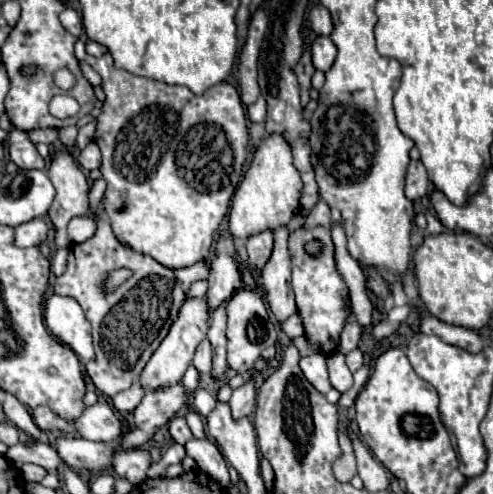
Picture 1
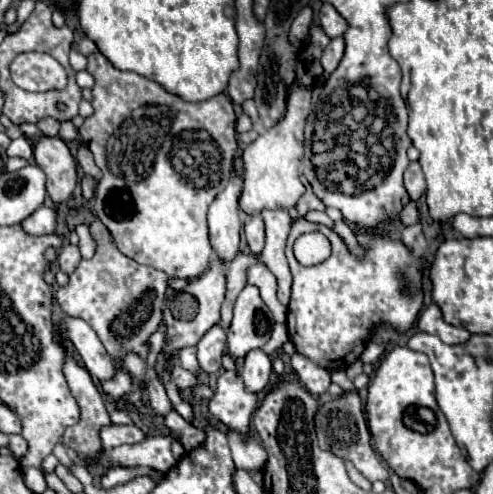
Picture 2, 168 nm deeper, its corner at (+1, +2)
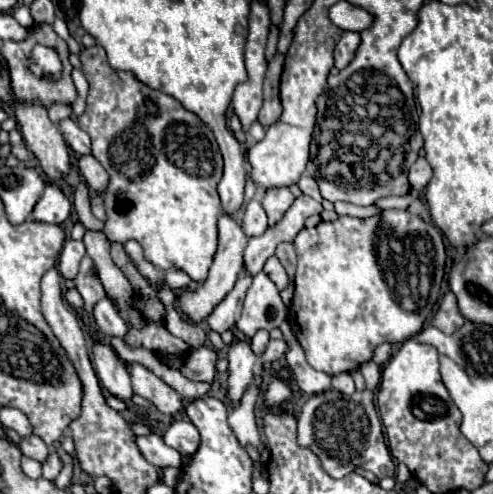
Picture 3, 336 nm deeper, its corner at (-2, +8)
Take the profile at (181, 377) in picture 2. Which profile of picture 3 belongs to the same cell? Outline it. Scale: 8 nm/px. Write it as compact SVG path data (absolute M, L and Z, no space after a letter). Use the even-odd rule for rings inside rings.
M200 346L196 352L188 354L180 372L196 382L212 382L216 374L216 358L218 354L206 346Z

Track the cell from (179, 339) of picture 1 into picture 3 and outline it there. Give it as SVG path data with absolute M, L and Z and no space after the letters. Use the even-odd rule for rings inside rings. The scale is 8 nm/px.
M222 214L218 220L218 252L214 256L214 264L210 266L208 278L204 282L200 282L196 288L186 288L186 290L178 292L178 298L176 298L176 308L188 322L198 324L198 322L206 320L212 314L212 310L220 304L220 300L224 300L224 296L234 288L238 274L244 268L242 252L246 248L246 242L248 242L248 238L242 232L242 228L234 222L234 218Z

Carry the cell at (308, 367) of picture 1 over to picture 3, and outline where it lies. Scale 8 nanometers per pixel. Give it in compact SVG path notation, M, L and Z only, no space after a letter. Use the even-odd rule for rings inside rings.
M282 326L282 332L284 332L284 338L290 346L288 354L286 354L286 362L288 362L288 368L296 380L296 384L306 392L306 394L320 394L320 392L326 392L330 390L330 376L326 372L318 372L314 370L308 362L306 362L306 356L304 356L304 350L300 348L298 340L294 338L290 326Z

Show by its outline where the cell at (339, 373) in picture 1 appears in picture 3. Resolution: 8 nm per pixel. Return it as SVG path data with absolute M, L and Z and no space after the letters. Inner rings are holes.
M368 360L366 364L360 366L360 372L362 372L364 380L366 380L366 388L376 390L376 386L380 382L380 366L374 360Z

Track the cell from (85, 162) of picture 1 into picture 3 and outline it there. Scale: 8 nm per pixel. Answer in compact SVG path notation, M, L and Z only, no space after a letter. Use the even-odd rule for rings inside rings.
M88 154L88 156L80 156L78 166L86 184L96 192L104 192L108 184L108 172L102 168L102 164L92 154Z

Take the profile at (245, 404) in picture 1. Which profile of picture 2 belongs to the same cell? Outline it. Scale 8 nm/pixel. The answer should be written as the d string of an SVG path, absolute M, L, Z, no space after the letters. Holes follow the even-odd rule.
M251 350L243 360L241 374L247 390L261 392L271 378L271 358L263 350Z

